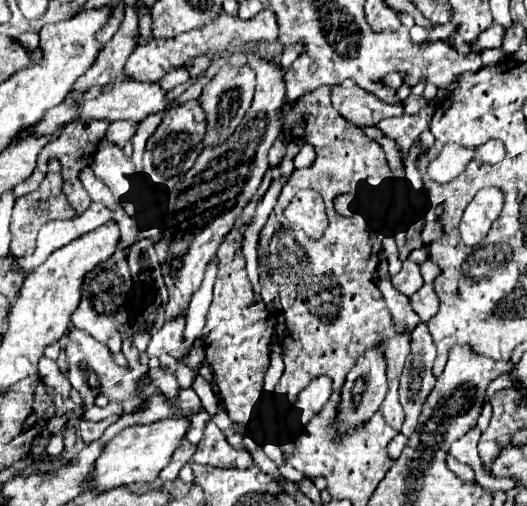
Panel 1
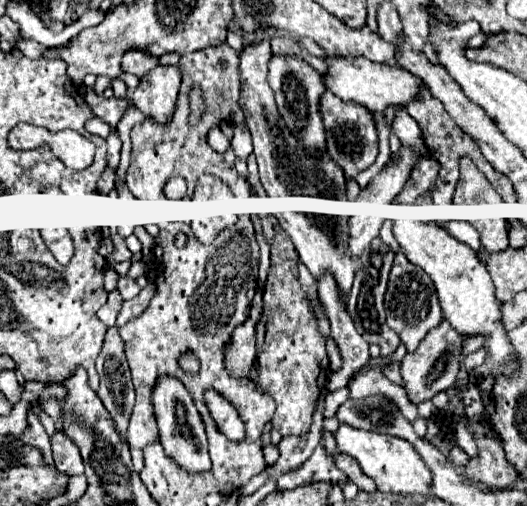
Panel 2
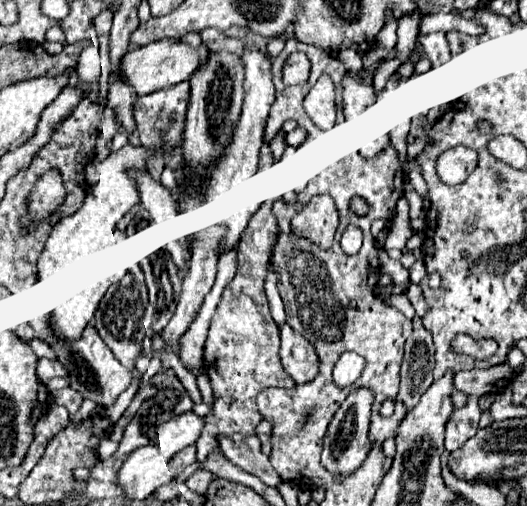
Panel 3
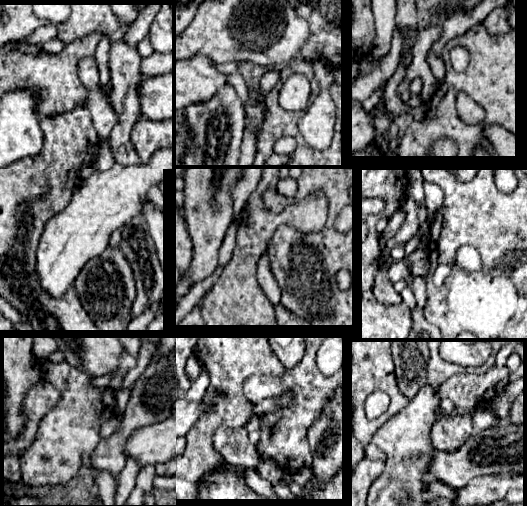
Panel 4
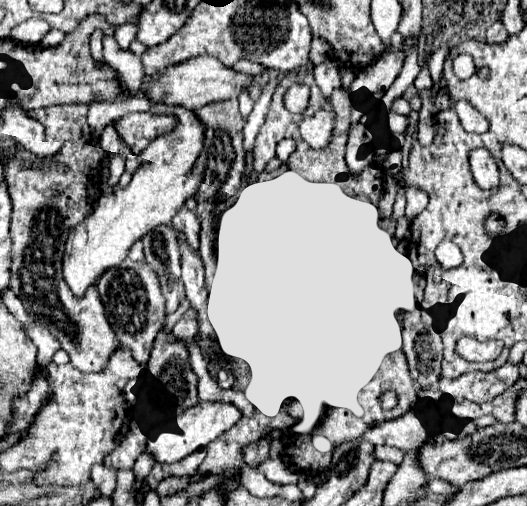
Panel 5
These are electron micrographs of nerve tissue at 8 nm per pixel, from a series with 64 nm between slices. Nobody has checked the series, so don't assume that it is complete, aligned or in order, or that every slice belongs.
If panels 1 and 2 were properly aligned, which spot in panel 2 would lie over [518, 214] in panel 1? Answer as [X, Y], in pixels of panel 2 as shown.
[16, 235]

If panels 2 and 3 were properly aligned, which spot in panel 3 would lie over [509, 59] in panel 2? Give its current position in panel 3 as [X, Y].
[17, 66]

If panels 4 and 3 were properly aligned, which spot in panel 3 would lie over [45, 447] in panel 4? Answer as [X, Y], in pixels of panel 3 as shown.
[47, 468]

